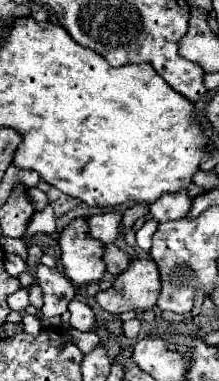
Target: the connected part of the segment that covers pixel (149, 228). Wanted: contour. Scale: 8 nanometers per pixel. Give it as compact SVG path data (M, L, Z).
M148 220L148 222L144 222L144 226L136 232L136 242L138 242L138 246L140 246L144 252L150 250L152 236L154 236L154 232L156 232L156 226L158 226L156 220Z

